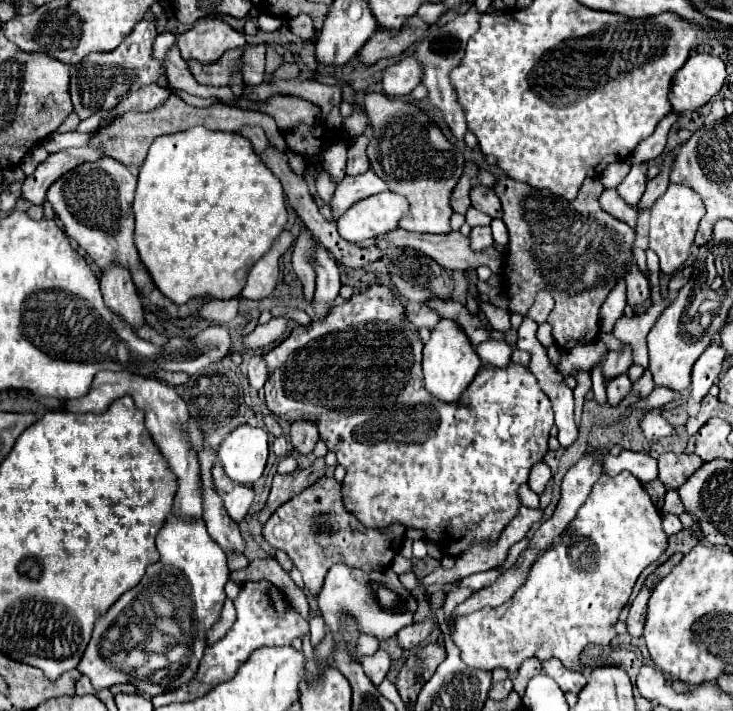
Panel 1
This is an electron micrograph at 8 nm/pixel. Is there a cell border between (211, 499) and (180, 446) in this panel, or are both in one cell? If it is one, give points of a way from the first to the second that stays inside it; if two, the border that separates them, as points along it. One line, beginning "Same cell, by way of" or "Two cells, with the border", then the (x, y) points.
Two cells, with the border (191, 419), (191, 422), (189, 424), (190, 439), (193, 448), (196, 450), (196, 453), (199, 457), (200, 473), (202, 480), (204, 502), (203, 520)

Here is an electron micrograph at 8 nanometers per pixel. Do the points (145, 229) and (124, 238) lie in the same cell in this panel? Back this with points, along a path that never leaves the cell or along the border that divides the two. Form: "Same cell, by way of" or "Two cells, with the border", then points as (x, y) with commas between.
Two cells, with the border (136, 176), (137, 189), (132, 205), (135, 215), (134, 239), (140, 259), (148, 273), (152, 276), (152, 281), (156, 284)

